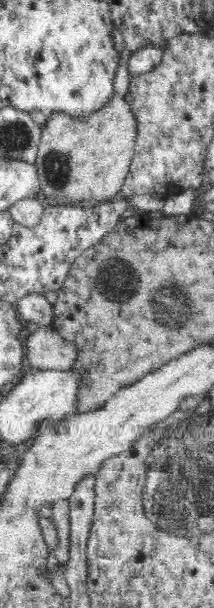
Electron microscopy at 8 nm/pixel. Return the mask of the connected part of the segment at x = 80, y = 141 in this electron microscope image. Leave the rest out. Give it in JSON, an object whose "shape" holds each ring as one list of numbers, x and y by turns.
{"shape":[[116,92,103,106,84,116,62,111,47,114,34,163,40,190,54,200,72,203,118,197,135,156,136,124,130,104]]}

